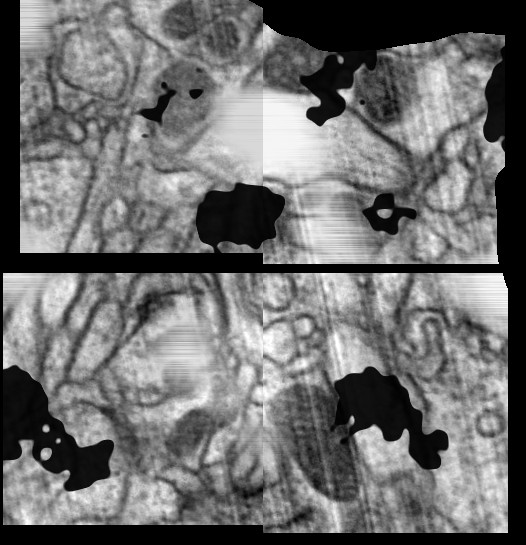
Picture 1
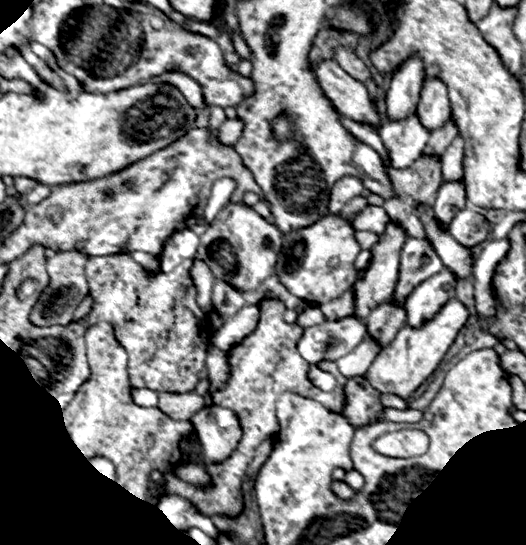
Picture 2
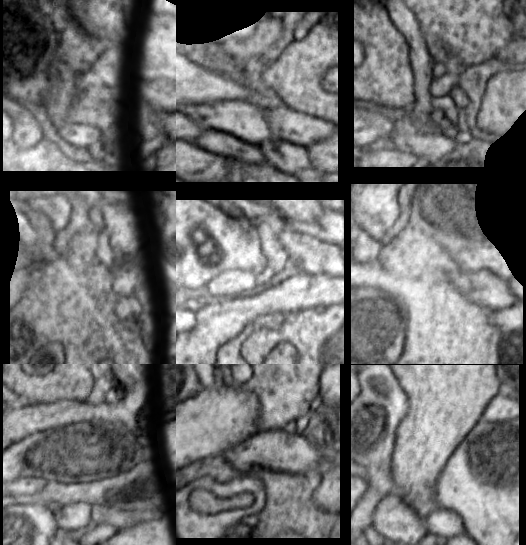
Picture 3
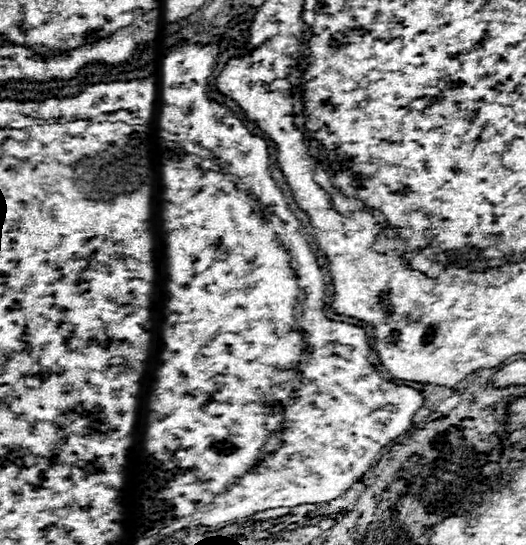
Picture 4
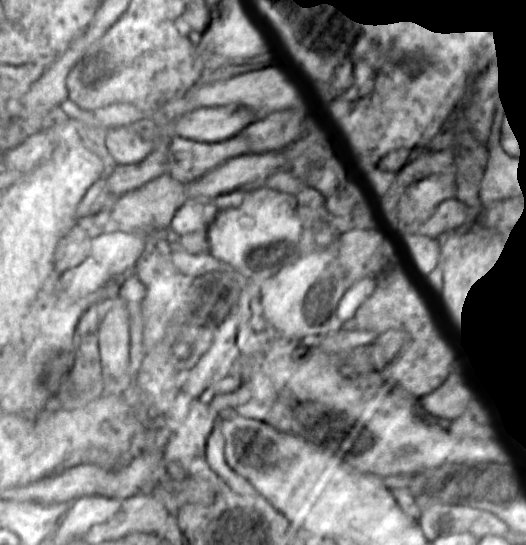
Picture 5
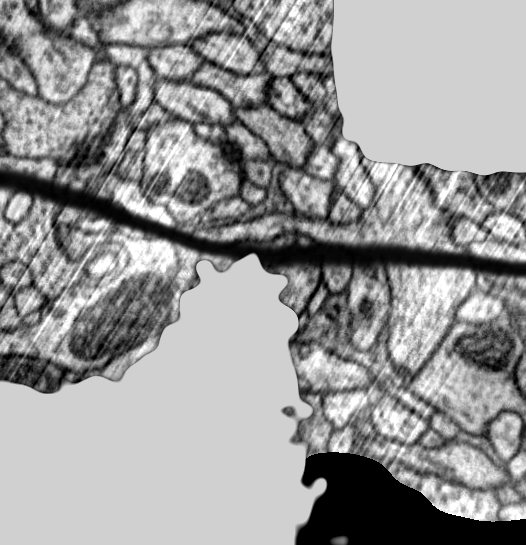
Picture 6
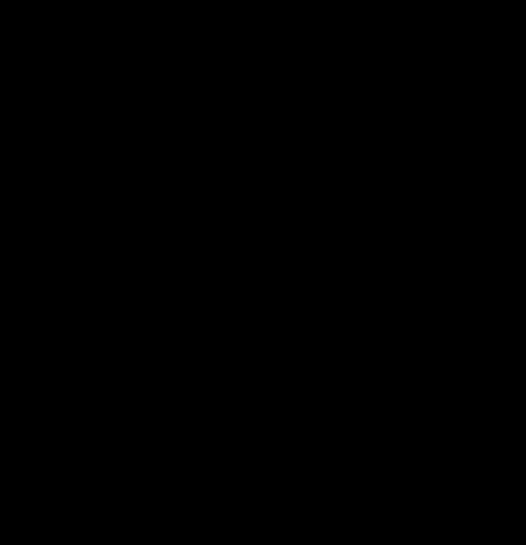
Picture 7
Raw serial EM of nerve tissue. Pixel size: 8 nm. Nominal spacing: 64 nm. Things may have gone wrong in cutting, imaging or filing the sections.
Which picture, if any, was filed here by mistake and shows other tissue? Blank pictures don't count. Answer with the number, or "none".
4

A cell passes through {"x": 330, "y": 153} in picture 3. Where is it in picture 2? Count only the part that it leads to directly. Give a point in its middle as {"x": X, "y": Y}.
{"x": 470, "y": 228}

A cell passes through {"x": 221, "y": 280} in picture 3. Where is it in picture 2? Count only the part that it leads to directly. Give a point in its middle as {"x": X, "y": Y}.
{"x": 342, "y": 190}

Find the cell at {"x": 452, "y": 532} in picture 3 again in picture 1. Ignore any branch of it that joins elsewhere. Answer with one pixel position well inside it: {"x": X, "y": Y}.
{"x": 453, "y": 145}

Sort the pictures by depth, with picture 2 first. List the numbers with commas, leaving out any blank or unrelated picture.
2, 5, 6, 1, 3

